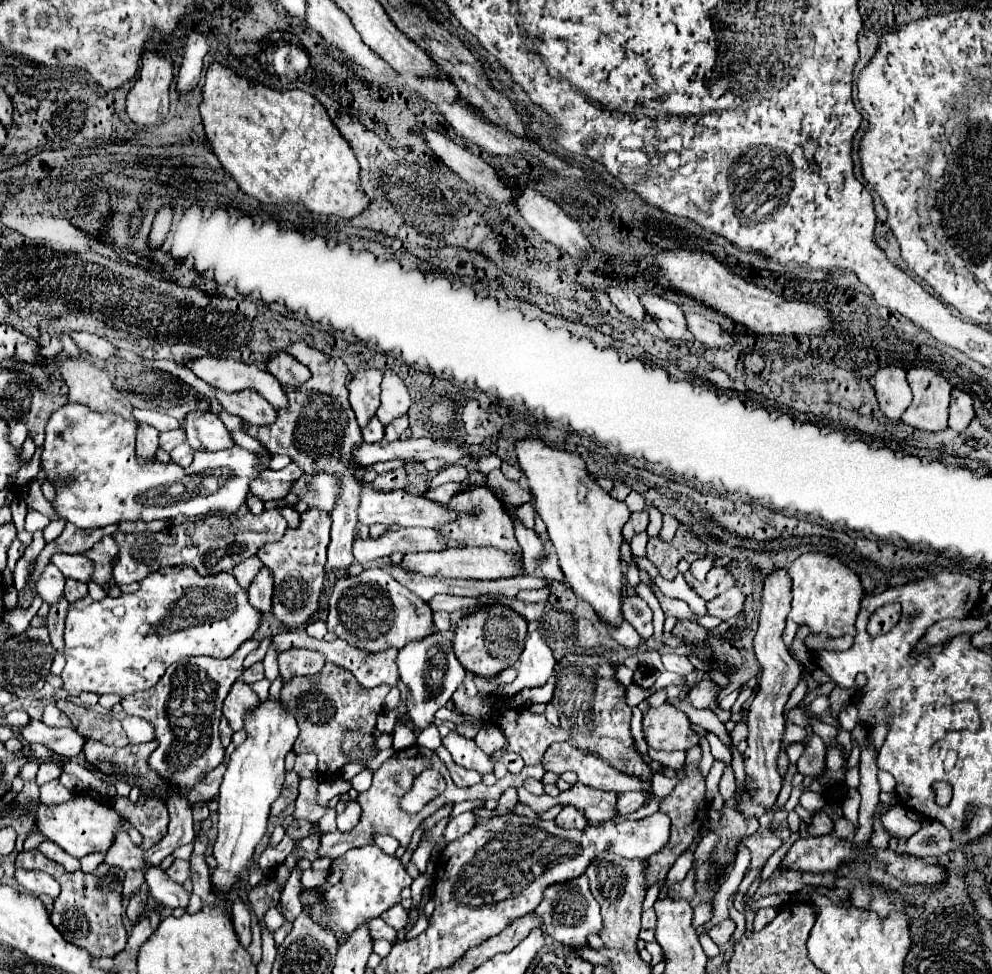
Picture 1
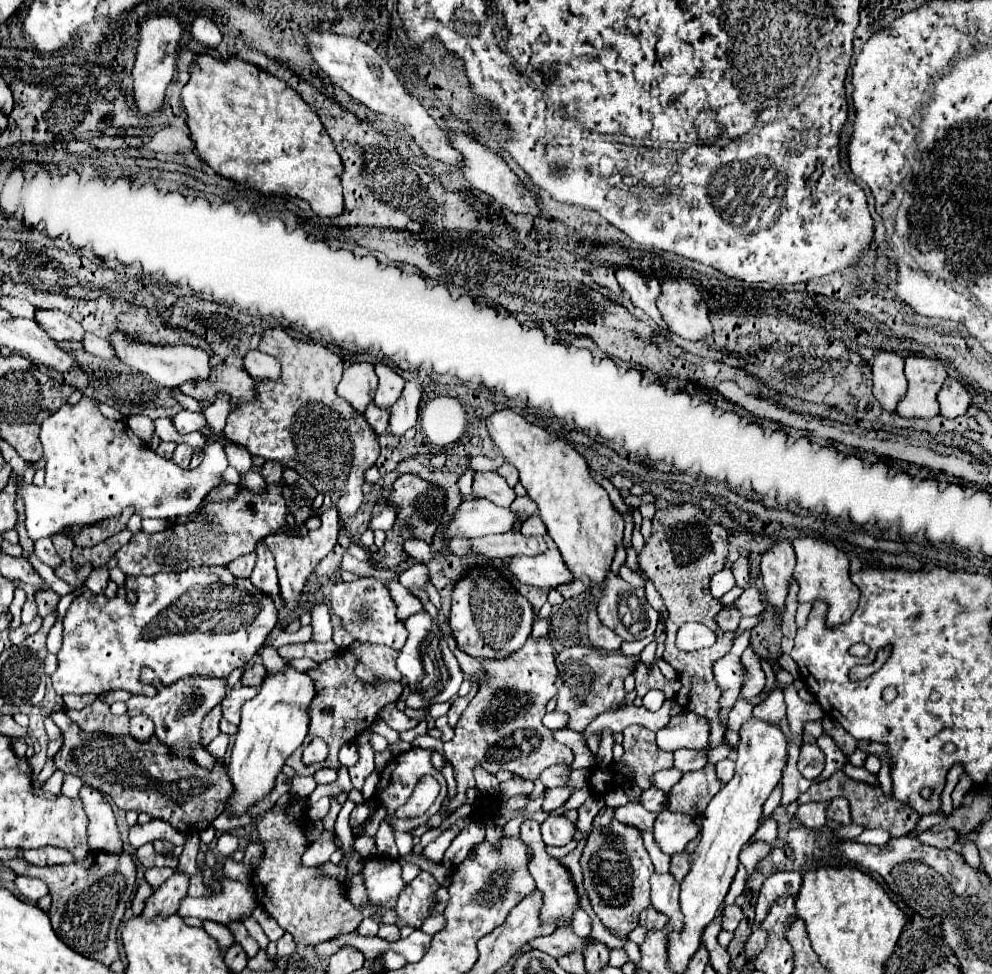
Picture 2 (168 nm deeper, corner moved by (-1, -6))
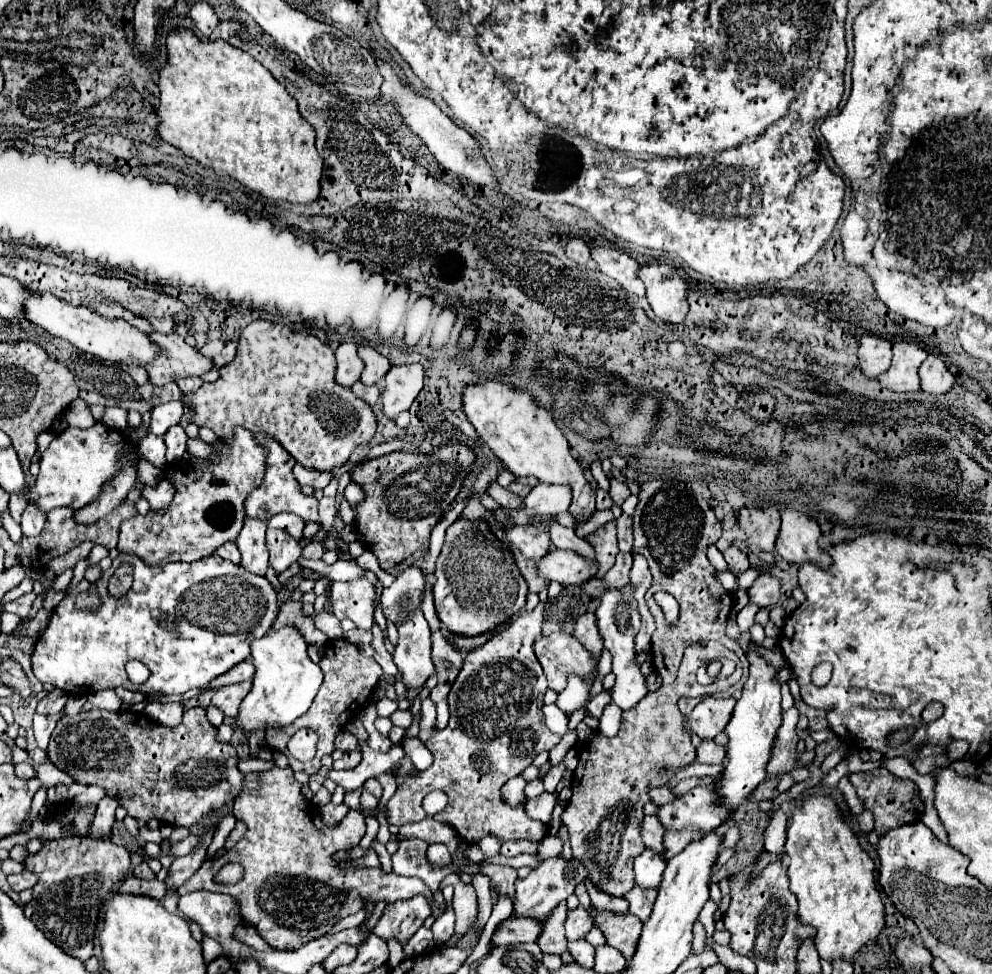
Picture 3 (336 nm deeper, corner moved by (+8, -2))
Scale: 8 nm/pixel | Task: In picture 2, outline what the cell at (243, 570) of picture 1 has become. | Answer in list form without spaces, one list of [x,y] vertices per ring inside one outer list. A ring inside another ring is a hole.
[[[255,553],[243,555],[243,557],[239,557],[239,559],[235,559],[233,563],[227,565],[227,569],[229,569],[235,577],[243,577],[243,579],[247,579],[247,577],[251,575],[253,567],[255,567]]]

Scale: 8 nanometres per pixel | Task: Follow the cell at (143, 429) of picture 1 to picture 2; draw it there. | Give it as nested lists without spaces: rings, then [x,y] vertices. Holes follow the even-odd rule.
[[[133,415],[129,417],[127,425],[131,427],[131,431],[135,431],[135,435],[139,439],[143,439],[143,443],[151,443],[153,435],[155,435],[155,425],[153,425],[153,419],[145,417],[145,415]]]

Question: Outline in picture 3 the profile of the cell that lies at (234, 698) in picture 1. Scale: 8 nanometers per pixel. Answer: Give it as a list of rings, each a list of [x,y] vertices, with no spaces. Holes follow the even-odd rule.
[[[242,681],[238,685],[228,685],[228,687],[222,687],[214,693],[212,697],[212,705],[216,705],[218,709],[222,709],[222,713],[226,717],[236,717],[238,715],[238,707],[242,703],[242,699],[250,693],[250,687],[252,687],[252,681]]]

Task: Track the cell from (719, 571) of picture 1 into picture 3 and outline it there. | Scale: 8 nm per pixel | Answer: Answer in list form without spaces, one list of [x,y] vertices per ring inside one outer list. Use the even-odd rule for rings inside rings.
[[[730,545],[726,551],[722,551],[722,555],[724,555],[724,559],[726,559],[726,563],[734,575],[740,575],[742,571],[746,571],[750,567],[748,555],[742,553],[736,545]]]

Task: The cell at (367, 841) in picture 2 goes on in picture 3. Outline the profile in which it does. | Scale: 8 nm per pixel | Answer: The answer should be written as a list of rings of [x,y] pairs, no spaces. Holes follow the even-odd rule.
[[[368,817],[368,819],[366,819],[366,827],[368,827],[368,831],[366,831],[364,839],[360,841],[360,847],[364,847],[364,849],[370,847],[372,839],[374,839],[376,833],[378,833],[378,819],[376,819],[376,817]]]

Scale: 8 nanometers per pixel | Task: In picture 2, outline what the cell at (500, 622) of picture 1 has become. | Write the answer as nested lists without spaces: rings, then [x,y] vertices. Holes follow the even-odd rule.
[[[477,567],[467,573],[453,589],[453,605],[449,625],[457,647],[475,659],[505,659],[523,647],[531,635],[535,613],[511,583],[507,583],[493,567]]]

